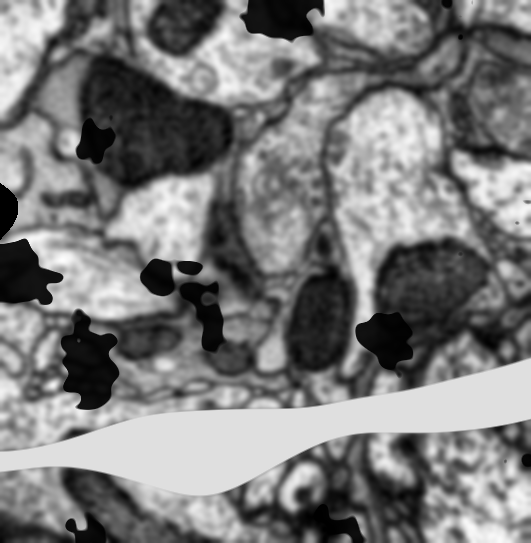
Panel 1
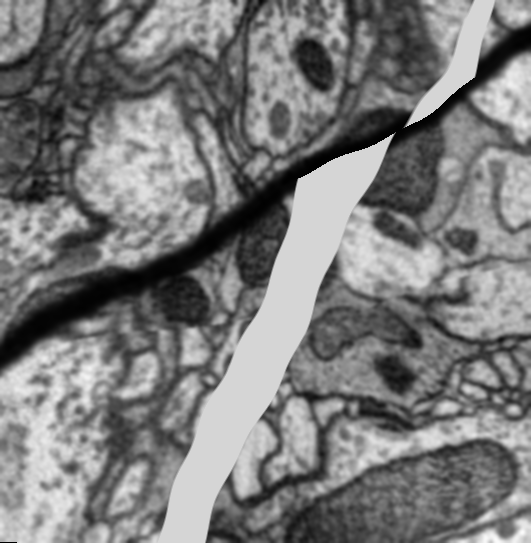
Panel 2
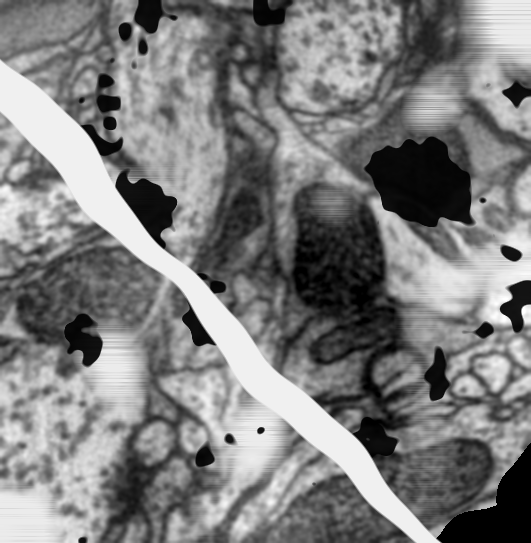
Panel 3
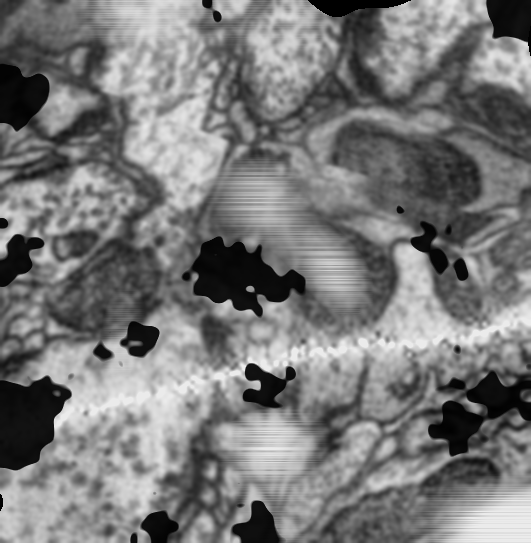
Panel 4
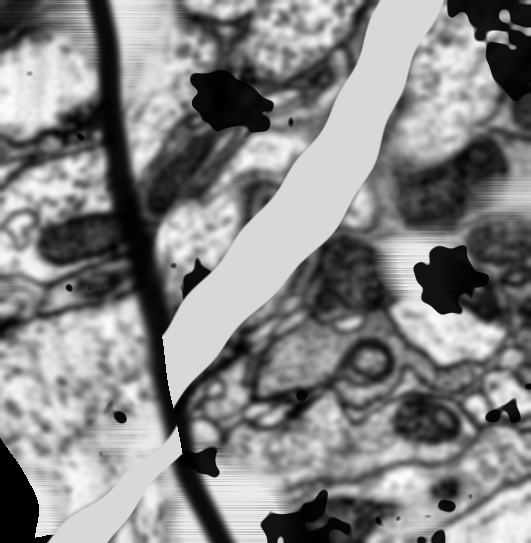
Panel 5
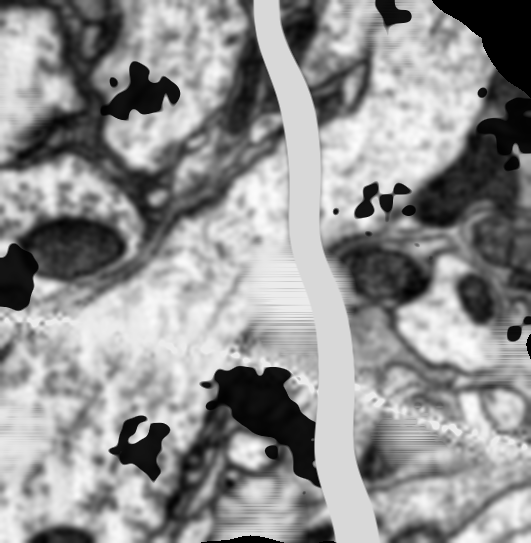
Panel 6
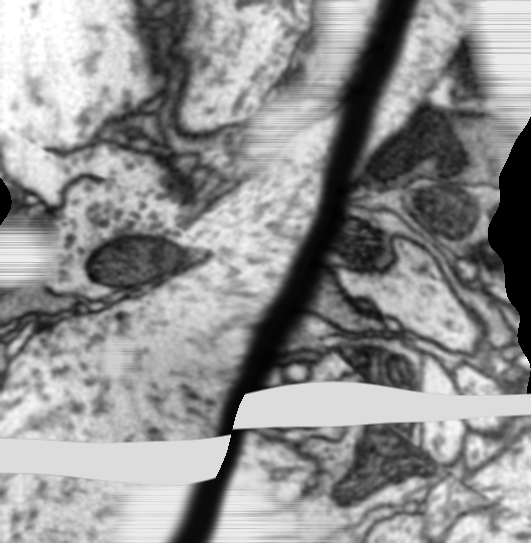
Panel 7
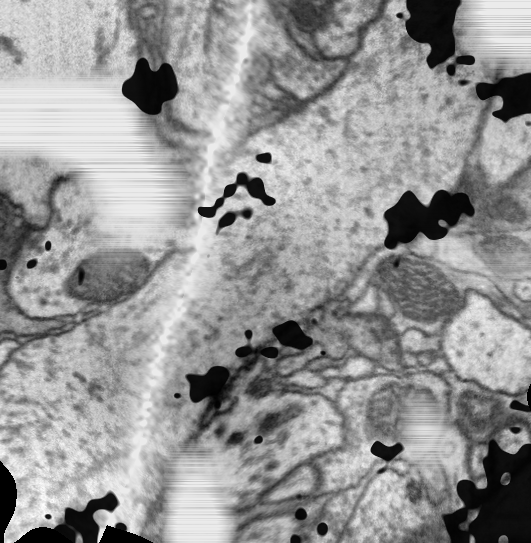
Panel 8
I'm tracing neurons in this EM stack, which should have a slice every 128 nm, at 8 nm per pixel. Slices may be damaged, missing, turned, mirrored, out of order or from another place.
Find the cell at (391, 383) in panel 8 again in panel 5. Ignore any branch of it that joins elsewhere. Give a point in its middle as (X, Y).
(314, 447)

